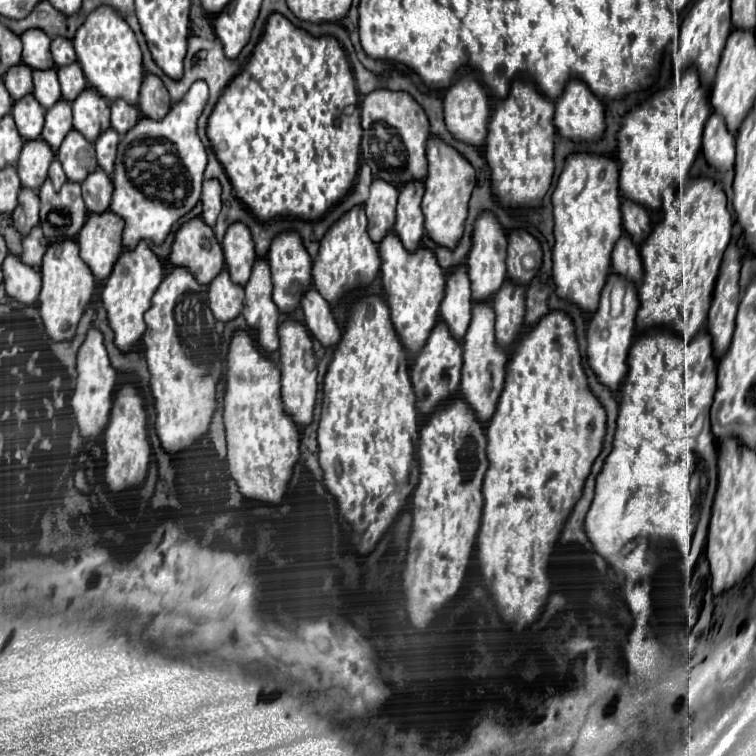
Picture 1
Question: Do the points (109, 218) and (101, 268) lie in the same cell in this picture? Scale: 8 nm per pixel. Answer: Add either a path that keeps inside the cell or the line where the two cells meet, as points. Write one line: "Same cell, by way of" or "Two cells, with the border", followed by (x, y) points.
Same cell, by way of (101, 246), (100, 268)

